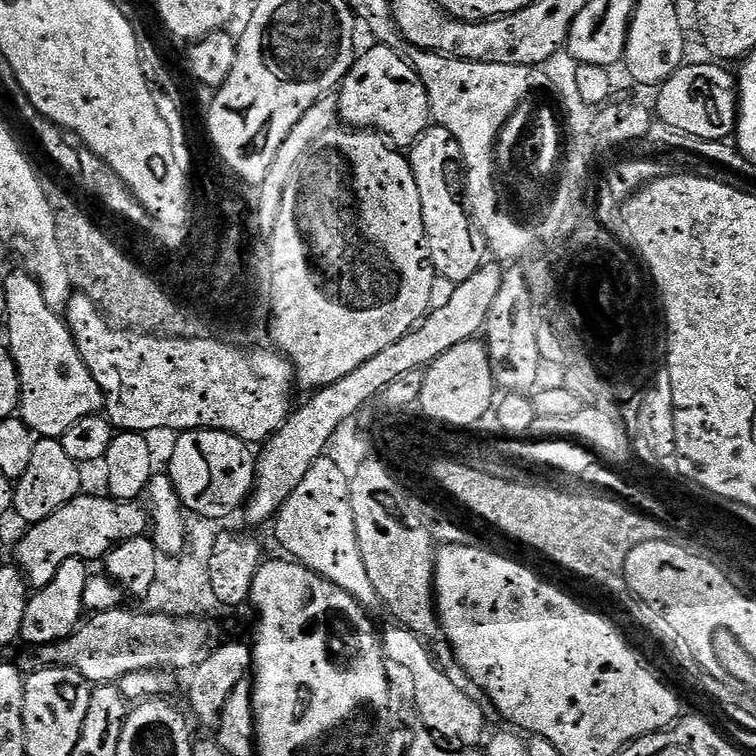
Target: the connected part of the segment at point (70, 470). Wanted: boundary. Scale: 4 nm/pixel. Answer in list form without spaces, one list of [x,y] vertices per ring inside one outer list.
[[[37,439],[34,454],[30,457],[30,467],[20,480],[15,481],[12,493],[12,507],[15,515],[25,520],[25,525],[31,526],[50,518],[62,506],[69,504],[75,496],[82,492],[82,468],[66,454],[59,439]]]

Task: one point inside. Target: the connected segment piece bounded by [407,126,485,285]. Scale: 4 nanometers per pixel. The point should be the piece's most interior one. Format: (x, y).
(436, 159)

